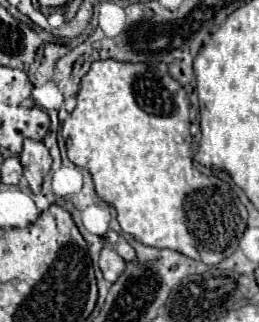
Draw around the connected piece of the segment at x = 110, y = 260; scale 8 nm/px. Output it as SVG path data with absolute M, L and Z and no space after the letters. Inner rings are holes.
M104 247L104 249L100 251L100 261L98 261L98 265L100 265L100 269L102 269L104 279L110 281L110 283L114 283L114 281L120 277L120 273L124 271L126 261L124 261L114 249Z

